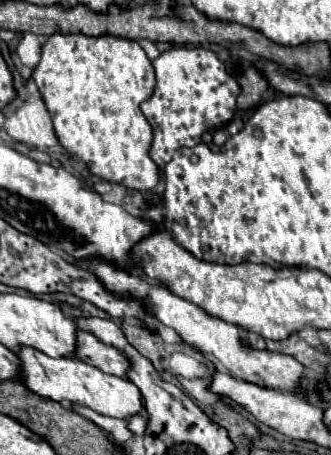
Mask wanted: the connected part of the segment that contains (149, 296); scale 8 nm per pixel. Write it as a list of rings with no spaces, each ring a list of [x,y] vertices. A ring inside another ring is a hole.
[[[77,262],[83,266],[89,266],[95,270],[97,278],[105,284],[107,290],[115,292],[115,294],[131,294],[139,300],[143,300],[149,308],[149,312],[165,326],[171,326],[185,342],[189,342],[191,346],[199,348],[203,354],[215,358],[219,364],[223,364],[237,380],[245,380],[249,384],[257,384],[263,388],[271,388],[271,390],[279,390],[279,392],[289,392],[295,394],[299,398],[305,398],[303,390],[301,390],[301,378],[305,376],[305,366],[299,364],[293,356],[285,356],[285,354],[277,354],[277,352],[267,352],[267,350],[255,350],[255,348],[243,348],[241,346],[241,332],[235,324],[229,324],[221,318],[215,318],[211,314],[207,314],[203,308],[199,308],[197,304],[175,296],[171,290],[161,288],[161,286],[151,286],[145,280],[131,276],[123,270],[117,270],[115,266],[109,266],[107,262]]]

